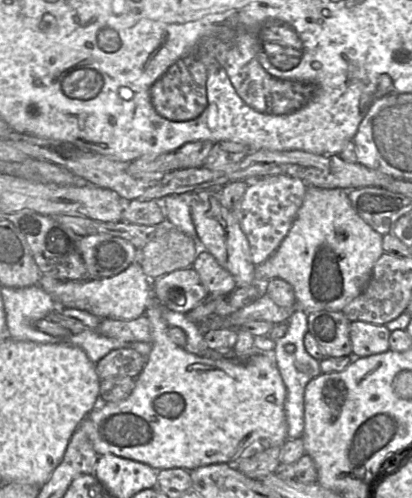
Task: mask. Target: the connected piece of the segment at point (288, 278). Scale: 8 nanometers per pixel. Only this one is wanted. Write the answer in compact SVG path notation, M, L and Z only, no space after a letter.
M307 186L303 204L288 235L265 262L256 266L255 283L265 284L273 278L281 278L293 286L296 303L305 312L342 311L366 288L375 263L385 253L382 241L383 235L367 224L353 208L349 191L341 188Z

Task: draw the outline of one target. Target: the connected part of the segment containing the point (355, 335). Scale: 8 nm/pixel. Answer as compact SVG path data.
M363 321L350 323L352 354L355 357L367 357L388 351L391 332L386 325L375 325Z

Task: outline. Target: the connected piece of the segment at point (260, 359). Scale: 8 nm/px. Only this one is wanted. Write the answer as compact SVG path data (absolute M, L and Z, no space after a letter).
M150 282L149 306L145 316L152 325L153 348L144 369L135 379L132 394L123 401L101 402L87 416L91 421L89 438L97 454L113 454L145 463L154 469L182 468L192 471L210 464L235 461L255 441L260 442L264 450L282 447L288 439L284 411L287 391L274 359L274 351L254 354L241 364L187 352L169 337L169 326L162 316L161 305L152 293Z

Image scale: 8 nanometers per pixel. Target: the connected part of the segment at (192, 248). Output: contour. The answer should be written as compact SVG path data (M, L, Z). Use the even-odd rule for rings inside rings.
M175 227L146 244L138 253L138 262L149 280L155 280L173 271L191 267L201 247L197 241Z

